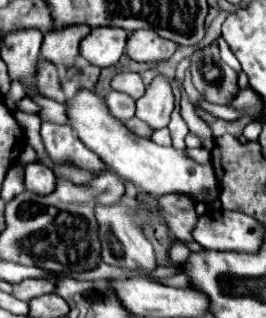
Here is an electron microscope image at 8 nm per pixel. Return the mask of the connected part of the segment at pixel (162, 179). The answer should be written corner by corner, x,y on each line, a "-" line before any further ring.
78,91
74,99
68,101
68,119
78,139
94,151
114,173
122,179
132,181
138,189
148,195
160,197
166,193
180,193
194,199
194,203
202,203
218,197
218,181
212,165
200,165
192,161
186,151
174,147
160,147
146,137
138,137
128,131
116,117
110,115
104,99
92,91

